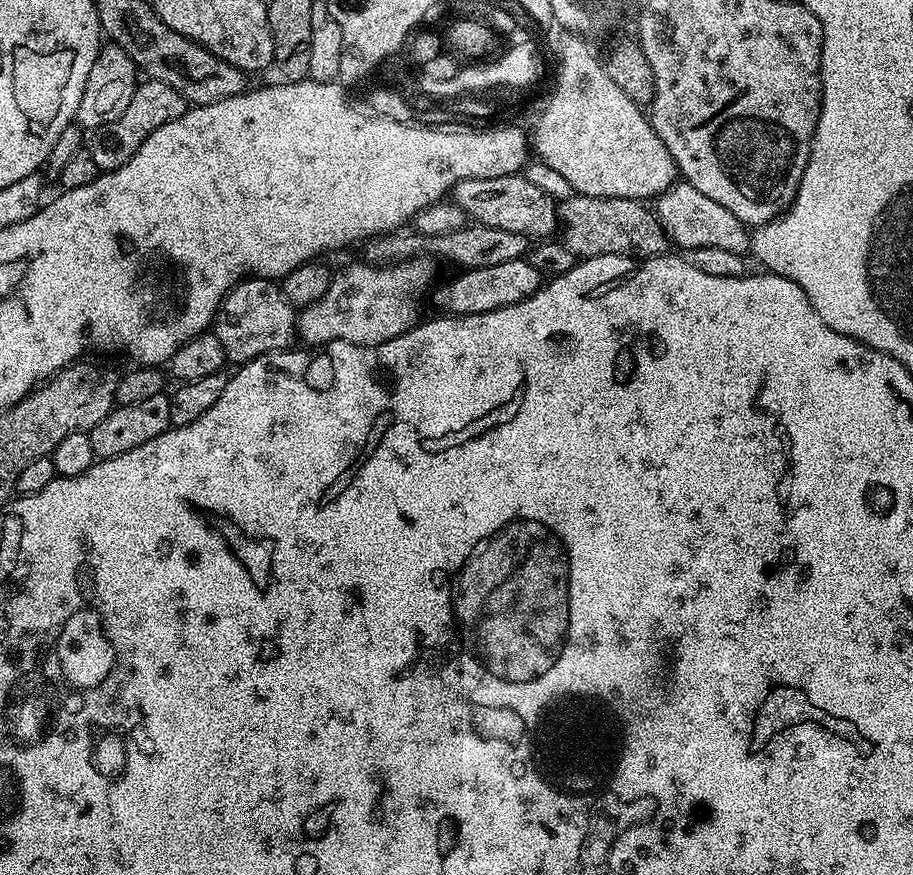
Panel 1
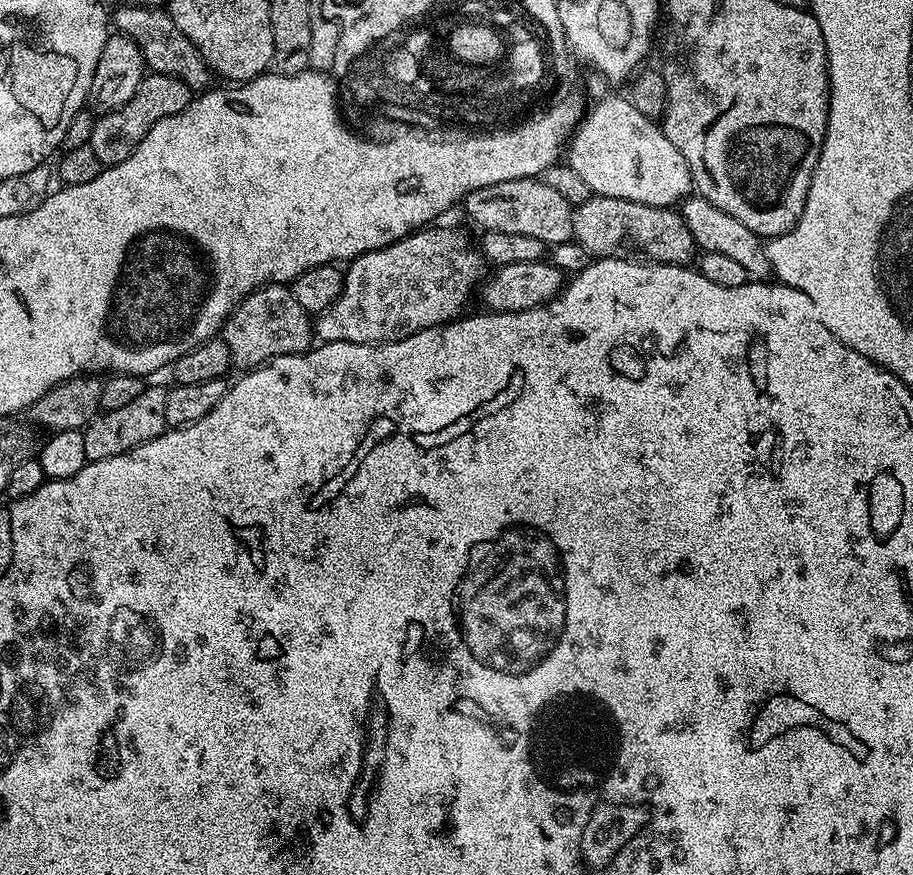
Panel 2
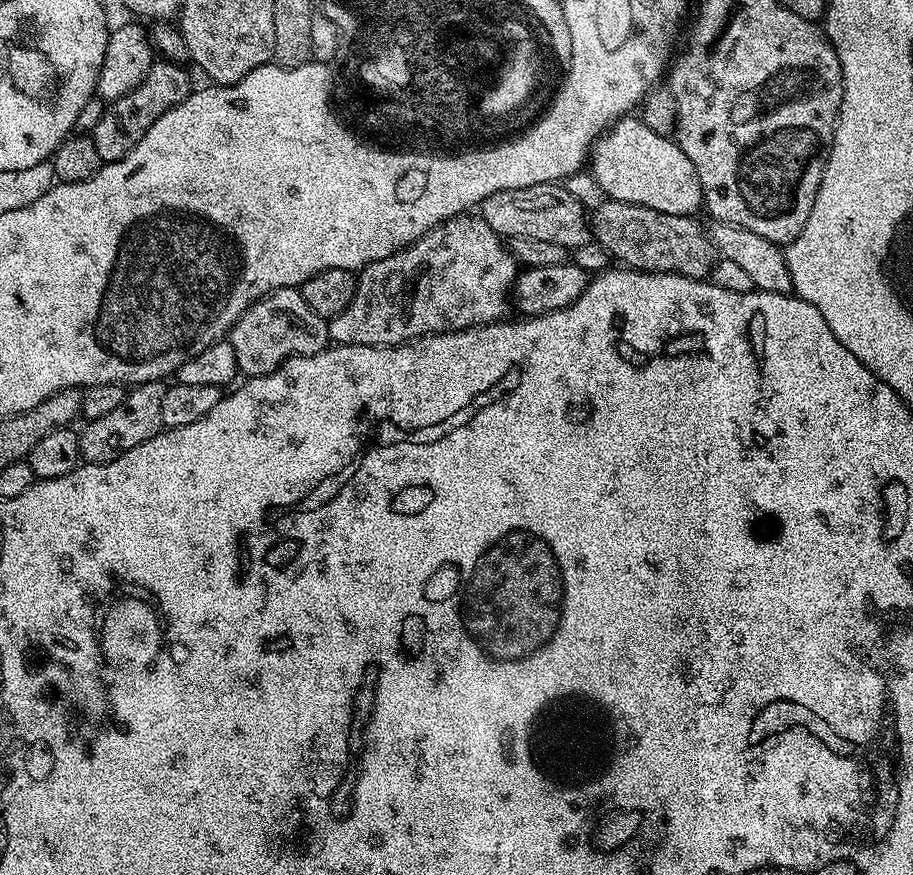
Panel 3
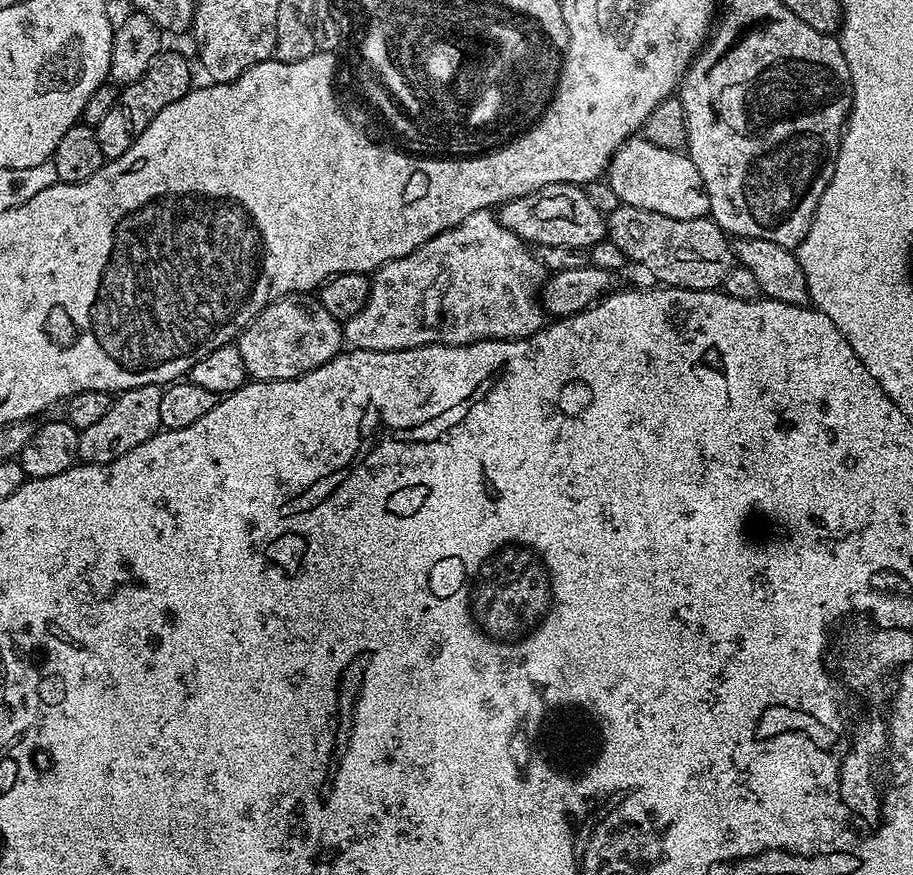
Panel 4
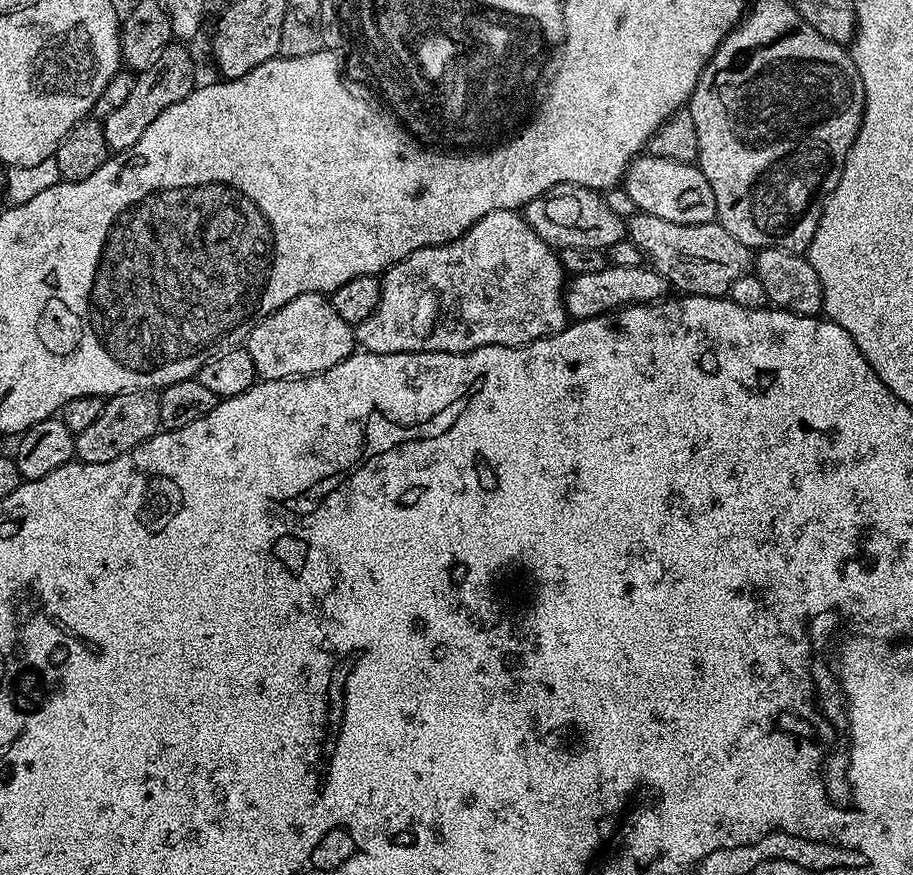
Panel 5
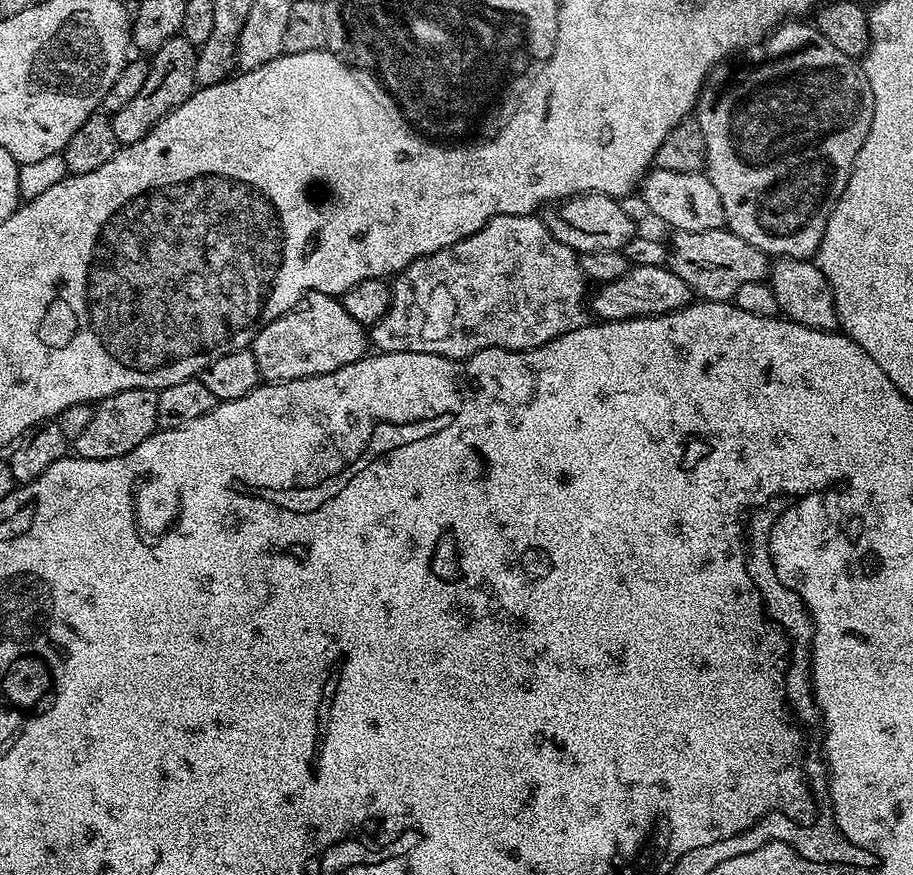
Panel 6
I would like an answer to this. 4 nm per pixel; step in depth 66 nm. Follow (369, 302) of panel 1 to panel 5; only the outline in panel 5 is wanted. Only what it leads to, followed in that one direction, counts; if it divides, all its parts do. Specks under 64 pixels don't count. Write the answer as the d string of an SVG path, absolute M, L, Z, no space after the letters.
M494 210L490 214L478 218L478 222L474 222L474 226L470 226L470 230L466 230L458 238L454 238L450 242L439 244L438 246L414 250L414 254L402 258L402 262L390 266L387 272L383 273L382 279L380 280L380 297L378 298L378 306L374 310L374 314L370 314L370 318L366 318L361 324L355 325L356 342L363 351L373 352L374 354L398 354L399 352L469 352L475 348L490 346L491 344L517 348L523 344L529 344L535 340L541 340L547 336L558 334L563 328L568 327L570 317L568 311L564 308L565 287L566 273L560 264L557 249L553 248L551 244L547 244L526 223L523 215L519 211Z

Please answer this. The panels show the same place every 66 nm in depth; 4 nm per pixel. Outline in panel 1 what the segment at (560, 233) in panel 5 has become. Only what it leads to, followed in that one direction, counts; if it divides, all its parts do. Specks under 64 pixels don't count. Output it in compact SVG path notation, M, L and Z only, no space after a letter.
M522 174L499 176L489 180L466 178L452 188L450 200L464 211L465 217L472 219L473 216L477 225L494 226L510 230L514 234L524 234L529 238L551 237L555 233L552 231L557 231L558 228L557 201L526 181Z

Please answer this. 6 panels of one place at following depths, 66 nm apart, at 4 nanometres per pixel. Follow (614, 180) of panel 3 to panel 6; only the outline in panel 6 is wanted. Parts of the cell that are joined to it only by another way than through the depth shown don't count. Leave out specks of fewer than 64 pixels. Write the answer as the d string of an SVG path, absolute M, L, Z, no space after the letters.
M653 167L642 181L642 195L650 206L653 217L669 224L676 232L718 230L725 227L718 190L714 190L710 178L703 171L675 172Z

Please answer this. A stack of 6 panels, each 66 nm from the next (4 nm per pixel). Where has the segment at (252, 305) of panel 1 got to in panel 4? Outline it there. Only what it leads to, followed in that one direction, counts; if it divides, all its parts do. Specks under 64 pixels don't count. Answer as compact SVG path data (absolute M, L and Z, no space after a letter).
M293 292L256 315L240 333L238 347L252 380L292 380L339 356L345 347L344 330L315 295Z

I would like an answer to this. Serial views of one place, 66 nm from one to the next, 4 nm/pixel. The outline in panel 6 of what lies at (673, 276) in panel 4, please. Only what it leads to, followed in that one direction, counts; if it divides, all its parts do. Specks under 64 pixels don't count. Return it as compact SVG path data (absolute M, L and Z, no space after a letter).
M727 227L718 230L676 232L670 240L670 267L700 300L731 301L738 286L746 282L764 280L770 272L770 260L765 252L750 246L746 238L729 232Z

